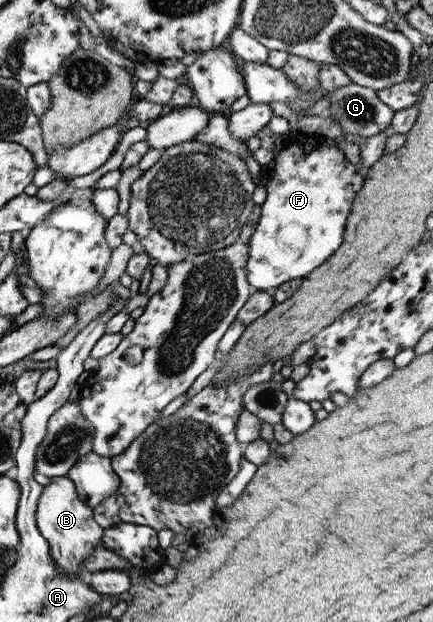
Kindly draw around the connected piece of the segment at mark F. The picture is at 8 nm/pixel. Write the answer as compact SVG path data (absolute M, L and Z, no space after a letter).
M294 133L283 144L284 148L274 156L275 174L271 175L271 182L264 186L267 198L260 206L260 220L248 242L247 280L257 291L272 292L281 283L306 277L342 246L353 200L366 180L365 172L346 159L343 149L336 145L335 139L324 135Z

